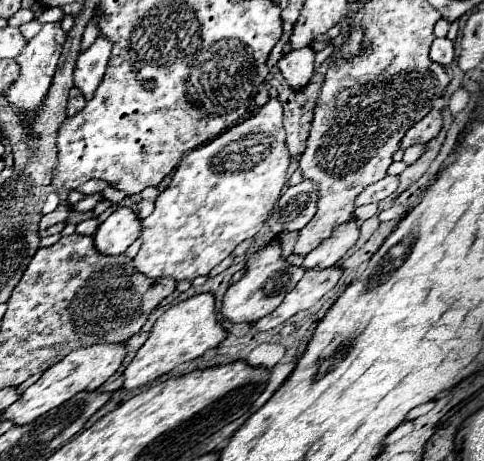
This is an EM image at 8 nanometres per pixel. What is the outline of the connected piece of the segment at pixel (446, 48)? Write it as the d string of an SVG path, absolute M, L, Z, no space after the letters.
M435 39L433 45L431 45L429 57L435 63L439 63L439 65L449 67L453 63L453 59L455 59L455 45L453 45L453 41L449 41L449 39Z

